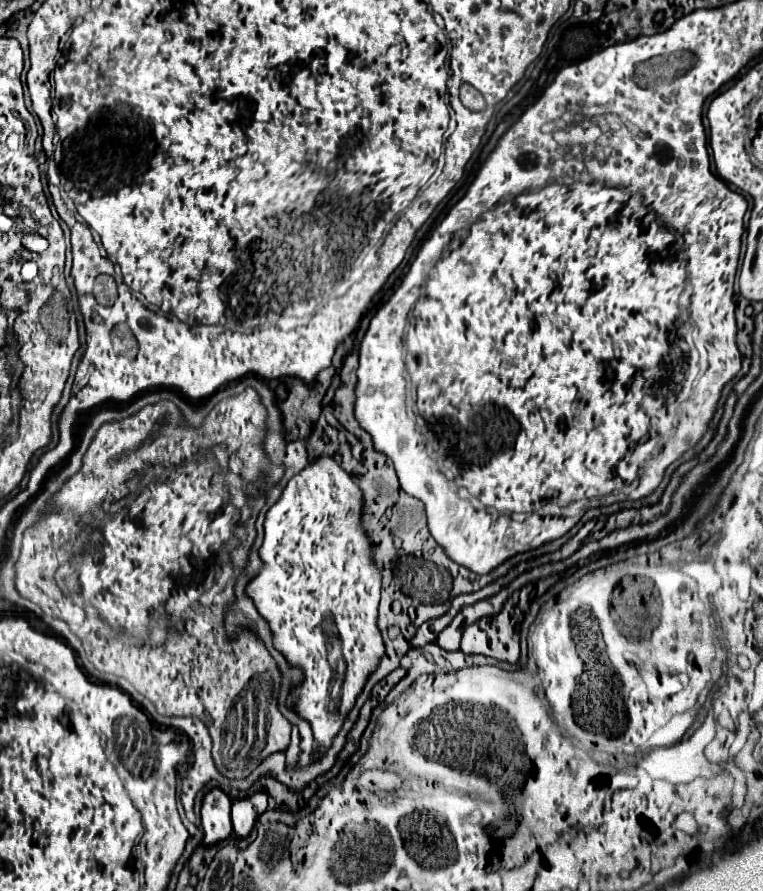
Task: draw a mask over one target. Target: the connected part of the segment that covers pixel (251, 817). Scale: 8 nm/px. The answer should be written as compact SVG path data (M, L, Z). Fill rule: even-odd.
M264 792L254 794L248 800L238 800L232 804L232 832L236 838L246 838L258 818L258 814L262 814L266 810L268 804L268 796ZM260 802L260 808L258 808Z

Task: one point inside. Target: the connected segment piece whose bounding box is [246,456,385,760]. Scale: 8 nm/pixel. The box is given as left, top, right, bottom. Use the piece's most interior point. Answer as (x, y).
(319, 578)

